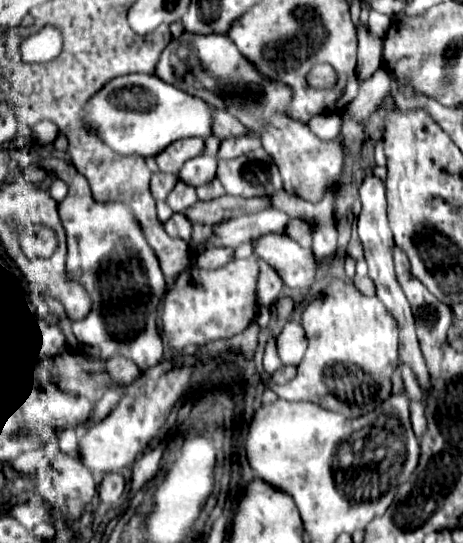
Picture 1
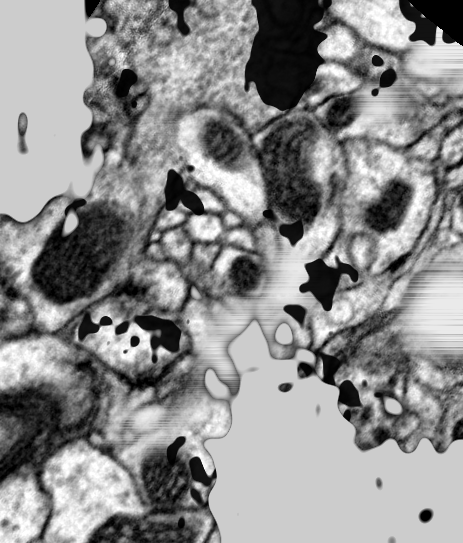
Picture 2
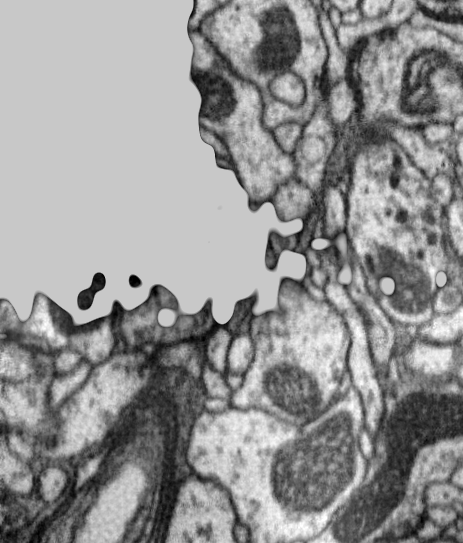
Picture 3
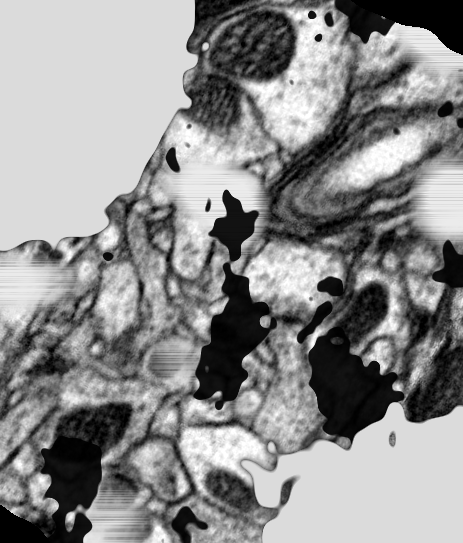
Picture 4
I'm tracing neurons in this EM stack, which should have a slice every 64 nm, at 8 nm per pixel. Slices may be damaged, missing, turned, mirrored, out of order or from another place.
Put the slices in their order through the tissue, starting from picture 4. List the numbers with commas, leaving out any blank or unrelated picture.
4, 1, 3, 2

